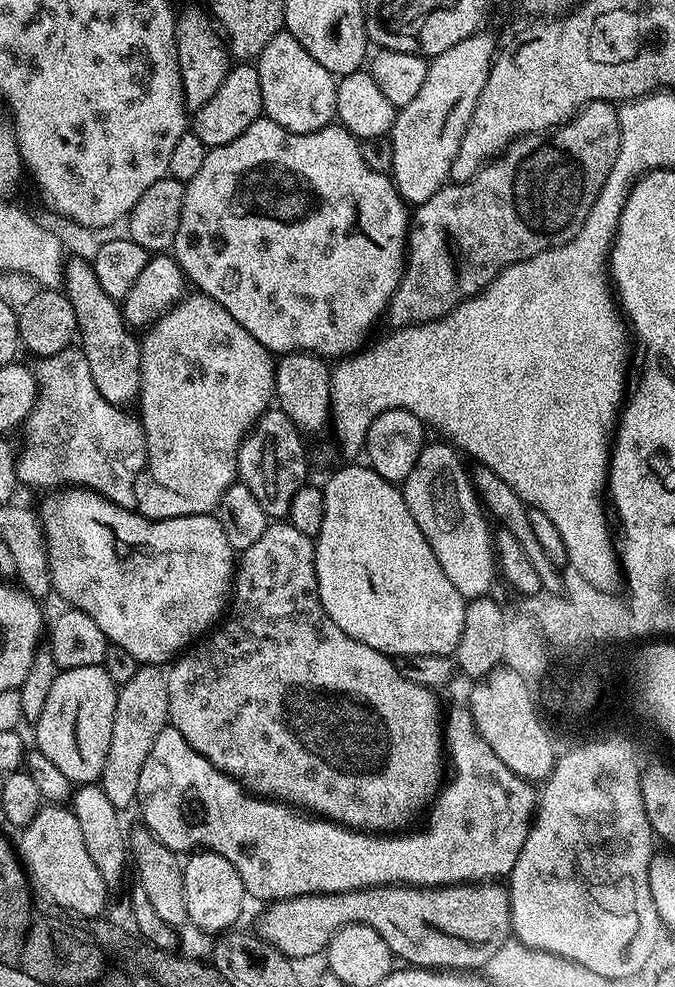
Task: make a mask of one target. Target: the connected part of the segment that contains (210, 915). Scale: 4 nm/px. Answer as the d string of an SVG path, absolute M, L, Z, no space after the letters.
M196 850L183 861L182 898L186 902L188 924L200 932L221 934L229 931L237 922L240 911L244 908L246 893L238 870L222 858L222 854L207 850Z

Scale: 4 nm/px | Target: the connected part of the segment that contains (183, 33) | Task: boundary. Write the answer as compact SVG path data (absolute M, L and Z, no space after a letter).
M188 8L185 12L179 13L176 21L176 49L184 107L189 113L194 114L202 110L202 106L206 106L206 102L214 98L218 86L222 86L222 78L226 78L230 67L230 53L221 33L214 27L209 13L204 10L199 12L196 8Z

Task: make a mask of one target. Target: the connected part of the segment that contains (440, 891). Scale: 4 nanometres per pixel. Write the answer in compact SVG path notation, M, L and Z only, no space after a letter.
M485 882L482 884L449 884L446 888L409 888L407 886L381 886L379 888L359 888L353 892L343 892L342 894L310 894L309 896L299 896L298 898L290 898L289 900L277 900L269 903L268 908L260 916L255 931L259 937L265 942L272 944L284 956L289 958L297 958L296 956L316 956L327 949L328 943L334 938L334 934L338 934L338 930L342 930L351 924L361 924L362 926L370 926L370 930L376 931L382 938L382 942L386 942L386 946L390 946L393 957L397 961L403 962L408 966L418 968L430 968L433 970L480 970L490 962L490 958L494 958L494 954L498 954L498 950L509 939L510 936L510 901L509 889L500 882Z

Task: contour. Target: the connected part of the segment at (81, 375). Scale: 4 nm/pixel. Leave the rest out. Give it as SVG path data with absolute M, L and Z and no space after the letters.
M73 346L62 350L53 356L42 356L35 361L34 371L36 373L36 383L40 385L40 393L36 395L36 404L32 407L32 413L22 425L24 432L24 449L21 447L16 461L16 479L21 485L28 488L48 488L44 490L60 490L65 486L79 486L89 488L90 491L105 496L110 502L114 502L123 508L135 509L136 506L136 480L144 471L144 465L148 462L148 443L144 437L144 426L135 415L132 416L121 405L106 402L102 394L98 394L98 386L94 386L94 378L90 378L90 366L86 362L83 351L79 347Z

